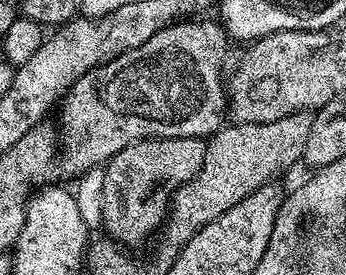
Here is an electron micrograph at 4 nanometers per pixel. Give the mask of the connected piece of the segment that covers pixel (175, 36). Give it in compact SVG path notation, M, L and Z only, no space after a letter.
M179 20L172 26L165 26L162 30L157 30L144 44L140 44L135 50L129 50L127 54L121 54L119 58L114 58L111 62L103 62L102 65L89 70L76 84L70 87L69 94L66 95L61 103L62 122L66 125L66 151L62 158L54 162L54 170L62 178L73 179L75 176L81 176L87 170L101 167L110 161L122 151L126 146L144 138L201 138L209 139L211 134L221 130L224 125L224 115L228 110L228 99L226 97L226 87L224 85L224 70L222 74L222 65L226 62L226 42L228 35L226 29L222 27L221 21L198 22L202 20Z

